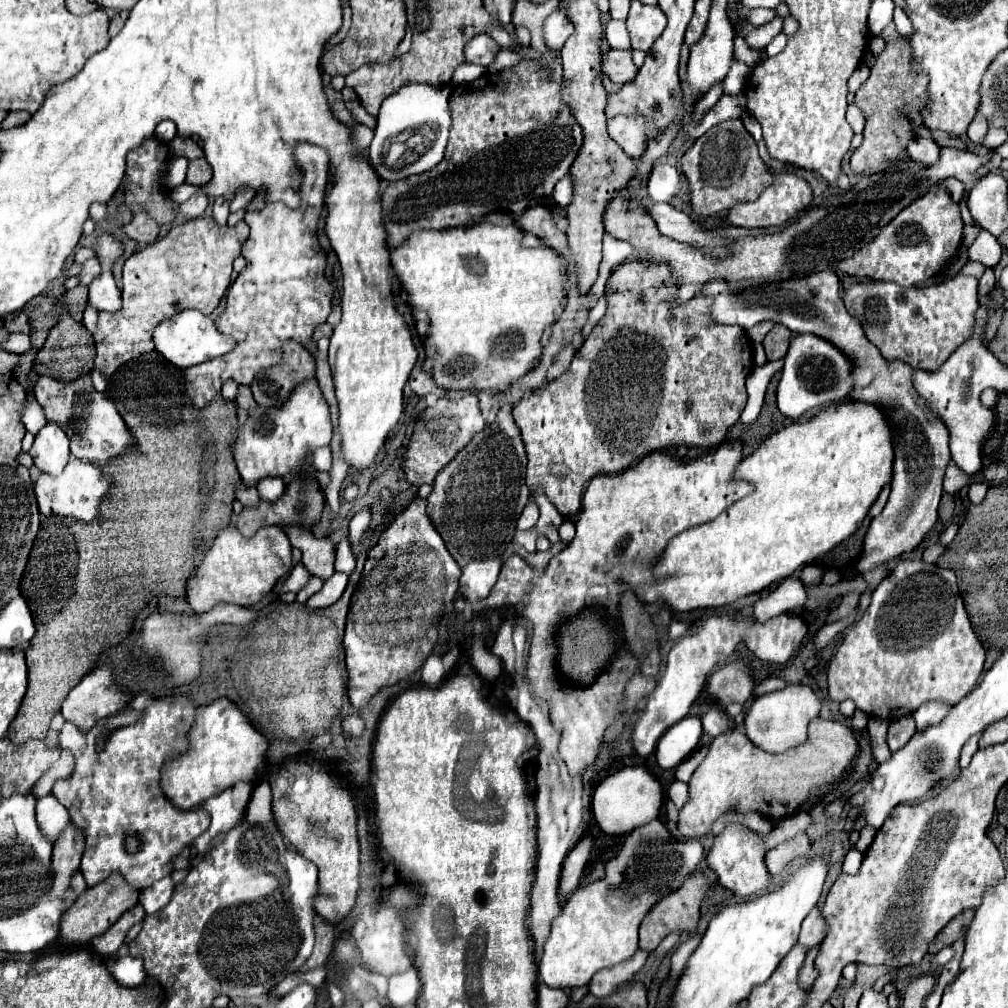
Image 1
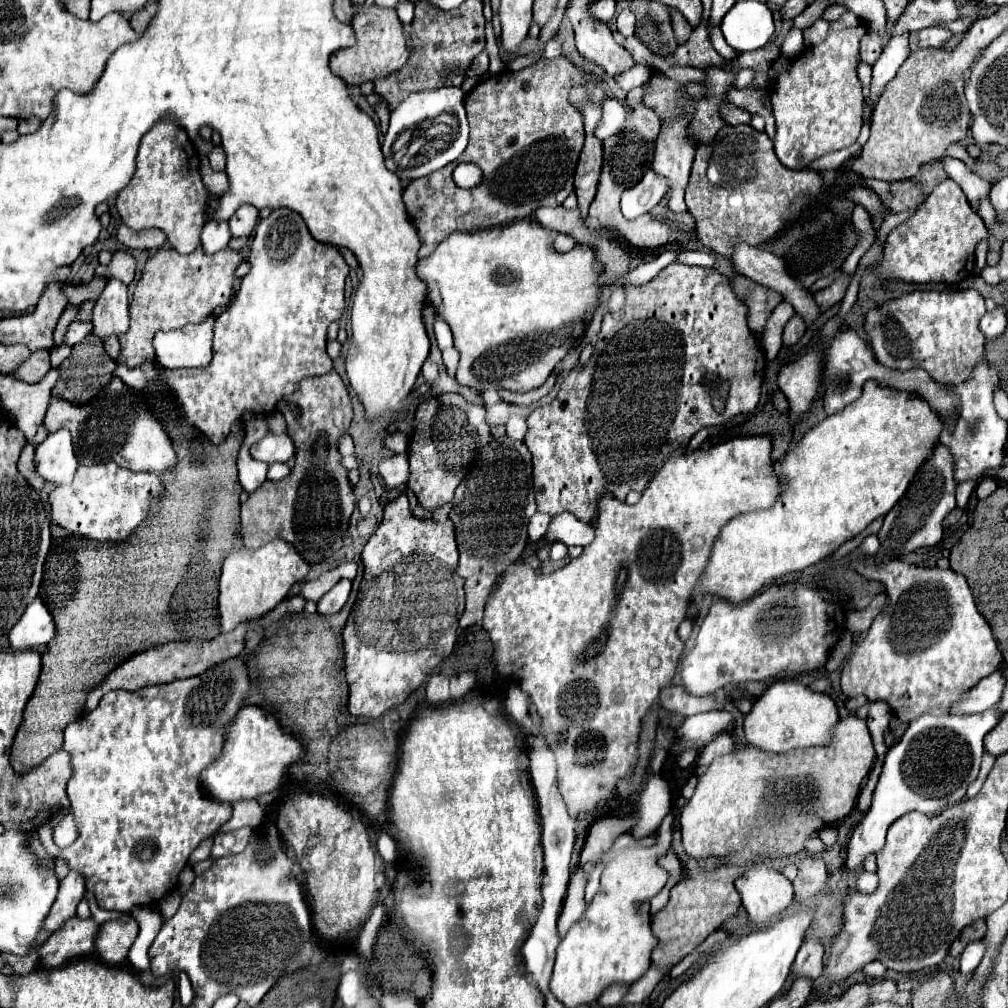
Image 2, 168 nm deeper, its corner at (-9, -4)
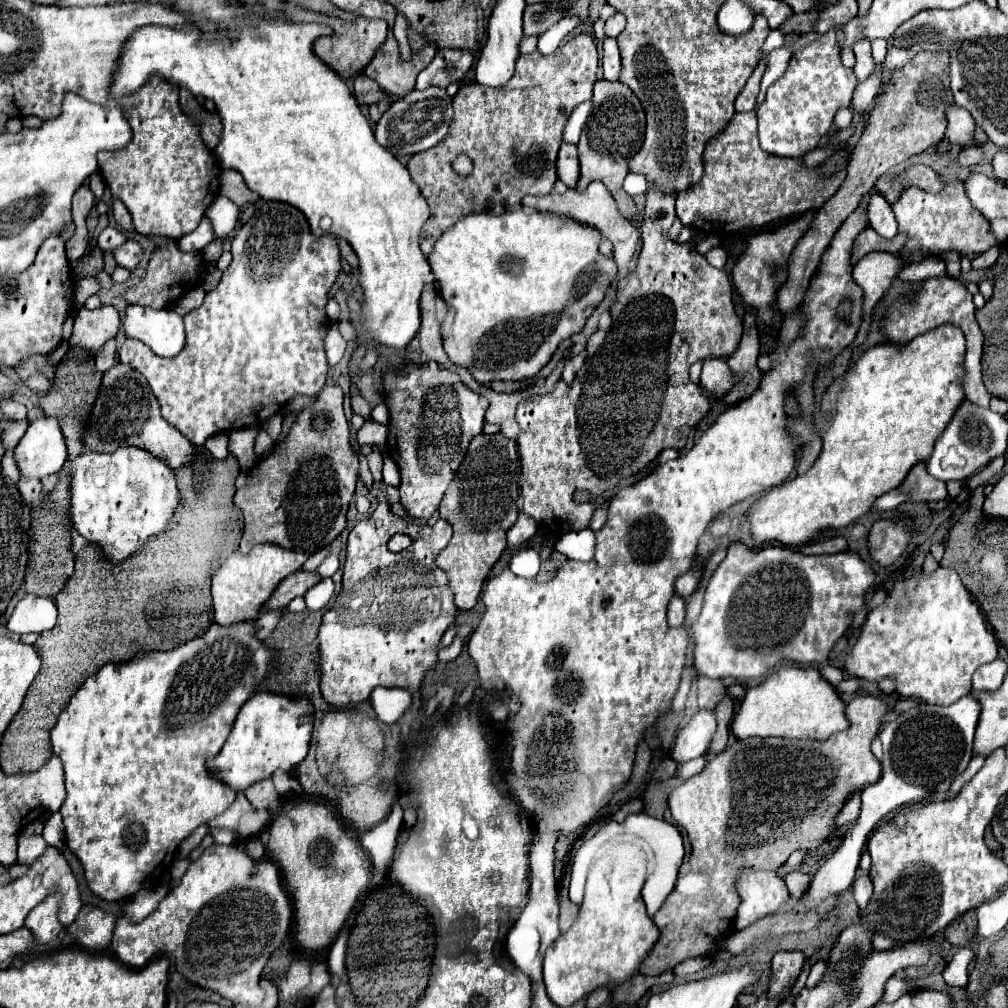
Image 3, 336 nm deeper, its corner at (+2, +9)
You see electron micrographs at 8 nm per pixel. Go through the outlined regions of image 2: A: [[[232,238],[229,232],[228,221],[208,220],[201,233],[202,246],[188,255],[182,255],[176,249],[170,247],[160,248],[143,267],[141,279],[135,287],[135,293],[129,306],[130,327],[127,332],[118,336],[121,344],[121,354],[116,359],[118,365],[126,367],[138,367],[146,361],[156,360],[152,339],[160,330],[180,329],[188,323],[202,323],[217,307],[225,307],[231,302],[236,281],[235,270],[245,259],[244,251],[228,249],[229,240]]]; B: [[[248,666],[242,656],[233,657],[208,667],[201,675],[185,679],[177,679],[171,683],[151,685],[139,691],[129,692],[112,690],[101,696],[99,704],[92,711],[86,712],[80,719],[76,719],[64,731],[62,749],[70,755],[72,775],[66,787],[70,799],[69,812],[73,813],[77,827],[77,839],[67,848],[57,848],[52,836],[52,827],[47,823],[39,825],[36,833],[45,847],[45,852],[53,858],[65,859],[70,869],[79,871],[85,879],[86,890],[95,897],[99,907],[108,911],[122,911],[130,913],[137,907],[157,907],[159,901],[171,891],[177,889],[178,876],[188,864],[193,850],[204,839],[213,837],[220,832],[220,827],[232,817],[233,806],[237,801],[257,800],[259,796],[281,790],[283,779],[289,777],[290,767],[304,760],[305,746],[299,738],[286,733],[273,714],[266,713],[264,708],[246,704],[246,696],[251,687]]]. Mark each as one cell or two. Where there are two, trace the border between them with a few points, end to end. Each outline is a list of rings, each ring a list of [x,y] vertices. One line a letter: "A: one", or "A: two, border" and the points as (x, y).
A: two, border (202, 246), (201, 248), (207, 254), (212, 254), (225, 247), (227, 248)
B: two, border (246, 705), (229, 724), (220, 755), (199, 775), (203, 789), (213, 799), (231, 804)

